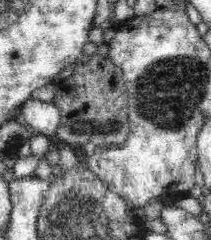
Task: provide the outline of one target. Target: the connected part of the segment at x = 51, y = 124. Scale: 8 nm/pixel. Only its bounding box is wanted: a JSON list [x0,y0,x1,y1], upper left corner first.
[17,97,62,140]

